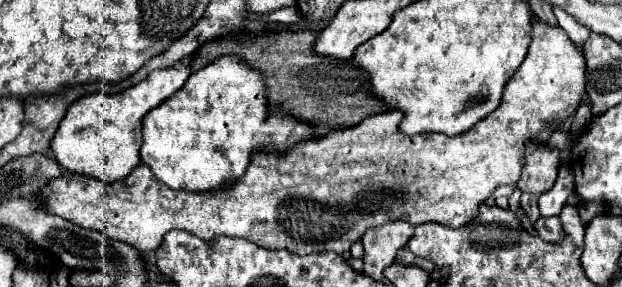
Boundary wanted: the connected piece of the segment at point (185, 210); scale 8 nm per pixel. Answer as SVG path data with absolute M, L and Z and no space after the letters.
M536 20L528 54L520 70L516 70L516 74L506 82L500 106L488 114L488 118L482 118L482 122L458 136L432 132L406 136L398 132L400 118L404 116L400 110L392 110L368 116L354 128L336 130L328 136L300 142L300 146L292 146L290 150L260 146L260 150L252 154L252 162L248 164L244 178L240 178L236 186L226 186L224 190L212 190L208 194L170 190L154 178L148 166L140 164L128 178L118 182L104 182L92 176L86 178L84 174L62 172L62 176L52 178L38 190L38 206L48 214L58 214L80 228L98 230L106 238L126 242L142 252L156 250L162 244L164 234L176 228L196 234L202 240L212 240L216 236L240 236L262 248L286 248L288 252L300 256L328 250L342 254L356 240L360 240L366 230L392 220L406 220L412 226L436 222L448 228L460 228L474 220L478 206L484 204L496 186L516 186L524 166L524 142L530 138L546 142L554 128L576 112L584 94L584 74L586 62L582 48L576 46L560 26L550 28L548 24Z

